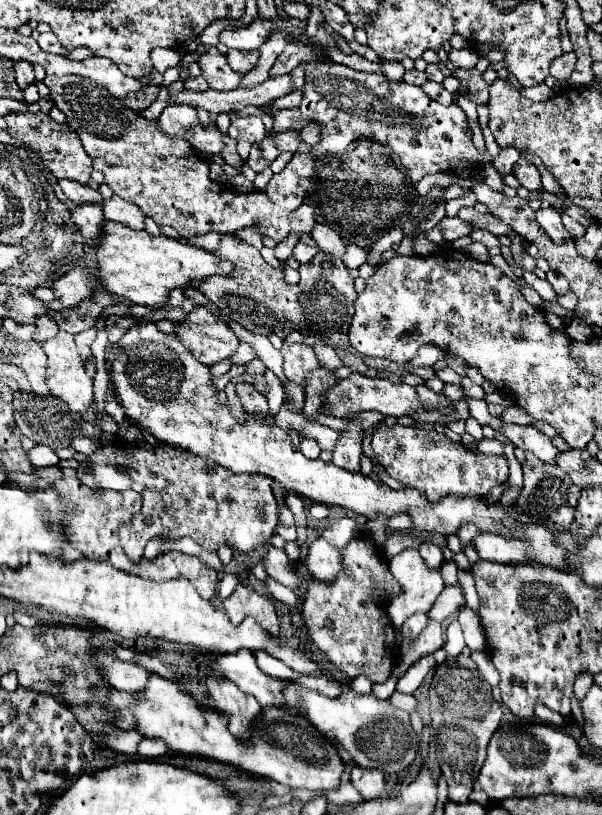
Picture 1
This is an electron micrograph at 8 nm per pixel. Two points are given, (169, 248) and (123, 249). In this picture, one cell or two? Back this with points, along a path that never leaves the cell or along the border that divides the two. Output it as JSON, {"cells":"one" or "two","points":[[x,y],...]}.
{"cells":"one","points":[[161,248],[151,254]]}

